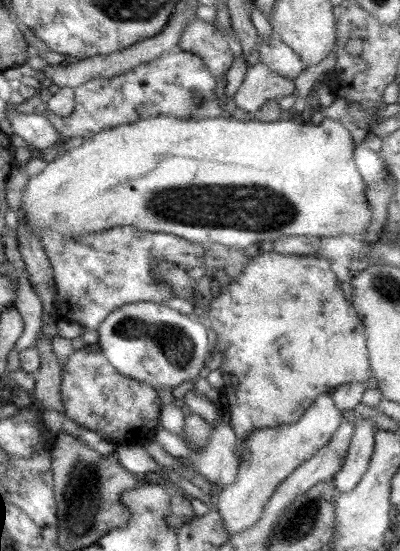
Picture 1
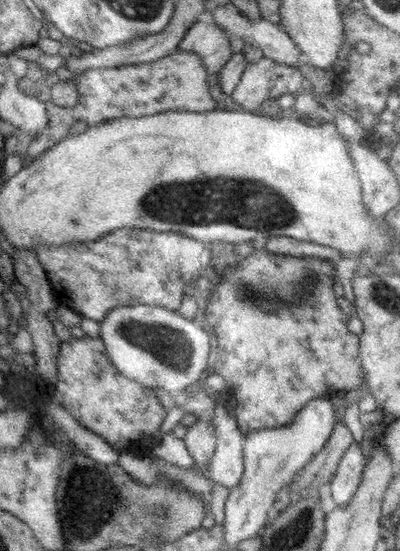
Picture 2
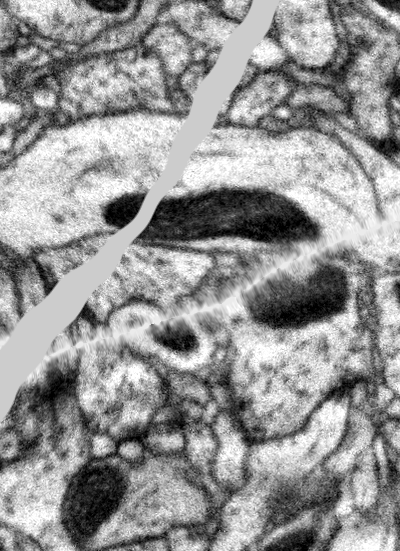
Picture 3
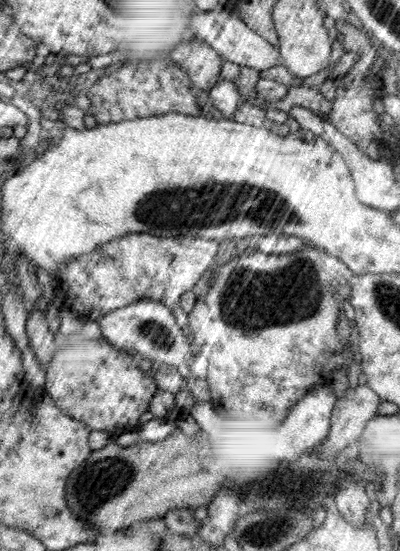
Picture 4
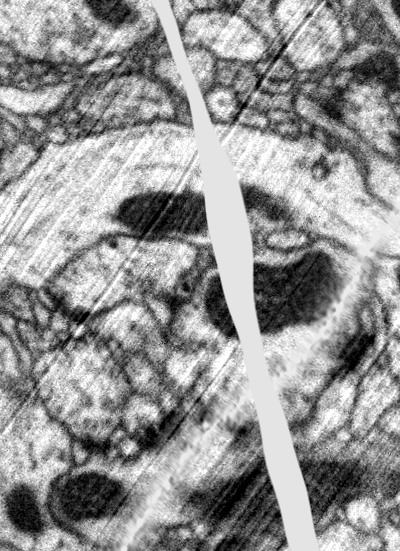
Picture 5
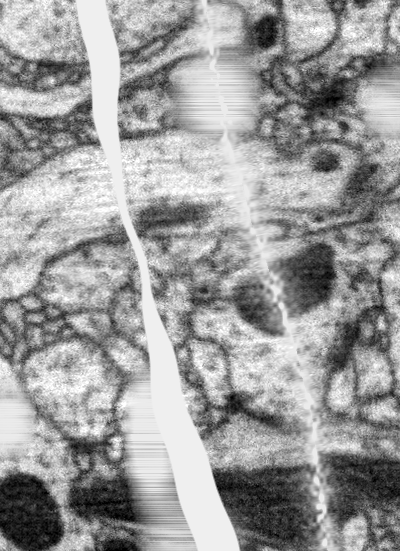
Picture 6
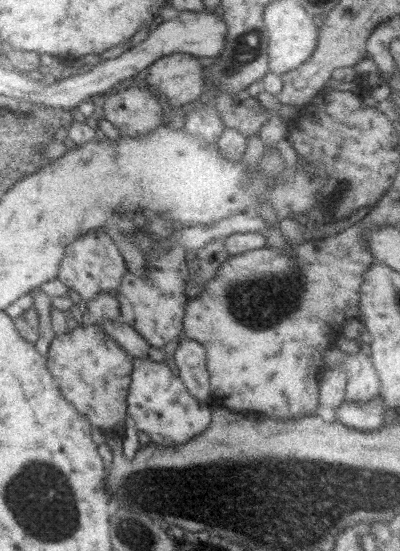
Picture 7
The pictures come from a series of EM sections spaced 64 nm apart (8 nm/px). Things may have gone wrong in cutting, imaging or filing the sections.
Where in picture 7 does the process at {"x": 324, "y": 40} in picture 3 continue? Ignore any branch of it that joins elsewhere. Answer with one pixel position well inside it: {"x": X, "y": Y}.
{"x": 293, "y": 37}

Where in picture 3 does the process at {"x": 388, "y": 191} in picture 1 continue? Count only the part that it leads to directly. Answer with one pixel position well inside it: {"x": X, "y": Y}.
{"x": 396, "y": 193}

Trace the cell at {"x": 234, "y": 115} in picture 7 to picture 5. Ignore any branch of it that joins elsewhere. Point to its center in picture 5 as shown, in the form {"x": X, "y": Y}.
{"x": 251, "y": 96}

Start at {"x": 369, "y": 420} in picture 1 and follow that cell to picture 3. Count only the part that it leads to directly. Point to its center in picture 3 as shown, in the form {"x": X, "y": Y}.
{"x": 365, "y": 479}

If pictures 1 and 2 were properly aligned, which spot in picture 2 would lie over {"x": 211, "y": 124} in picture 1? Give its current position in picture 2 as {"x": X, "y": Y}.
{"x": 213, "y": 117}

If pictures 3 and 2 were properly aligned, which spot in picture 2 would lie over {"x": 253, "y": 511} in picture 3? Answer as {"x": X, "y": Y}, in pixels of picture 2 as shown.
{"x": 248, "y": 503}

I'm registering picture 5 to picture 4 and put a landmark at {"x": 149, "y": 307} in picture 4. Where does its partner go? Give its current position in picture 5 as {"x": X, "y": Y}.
{"x": 136, "y": 306}

